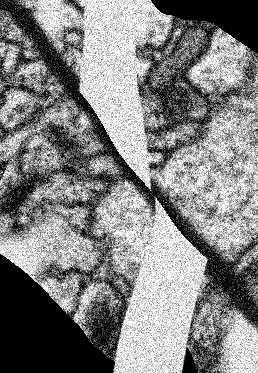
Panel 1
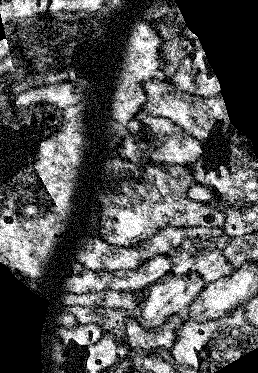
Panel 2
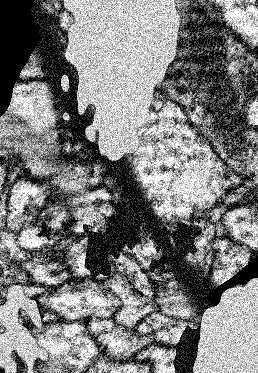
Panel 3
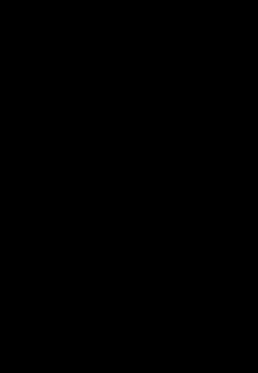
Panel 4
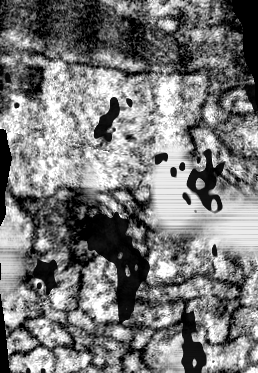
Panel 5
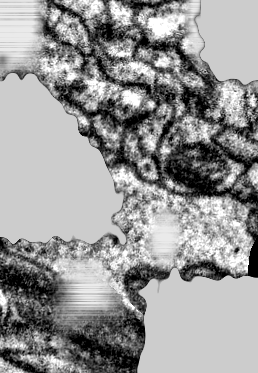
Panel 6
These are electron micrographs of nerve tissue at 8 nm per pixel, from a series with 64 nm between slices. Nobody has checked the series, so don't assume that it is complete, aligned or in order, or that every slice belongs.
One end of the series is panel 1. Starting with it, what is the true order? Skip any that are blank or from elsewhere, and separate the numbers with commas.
1, 3, 5, 2, 6

